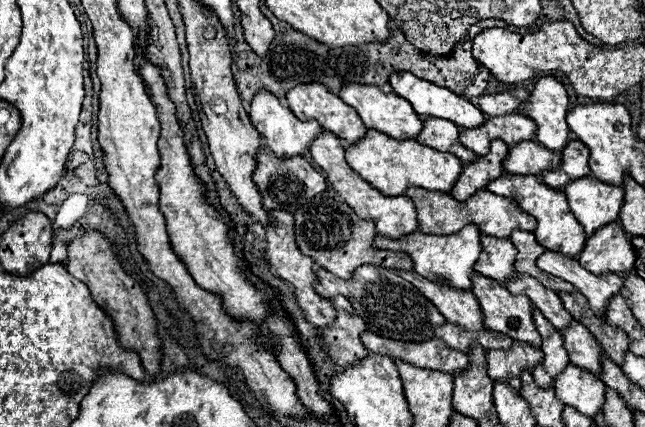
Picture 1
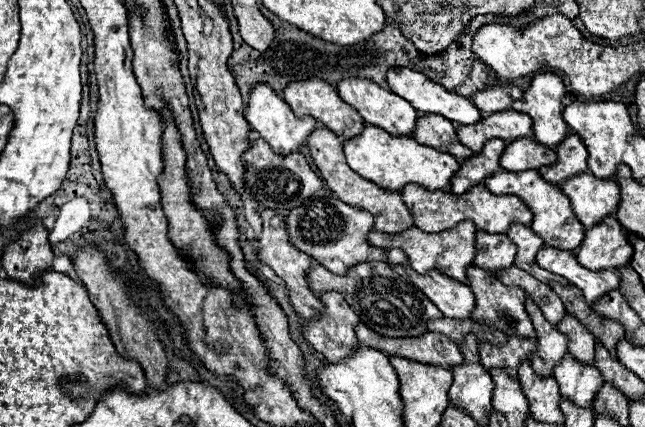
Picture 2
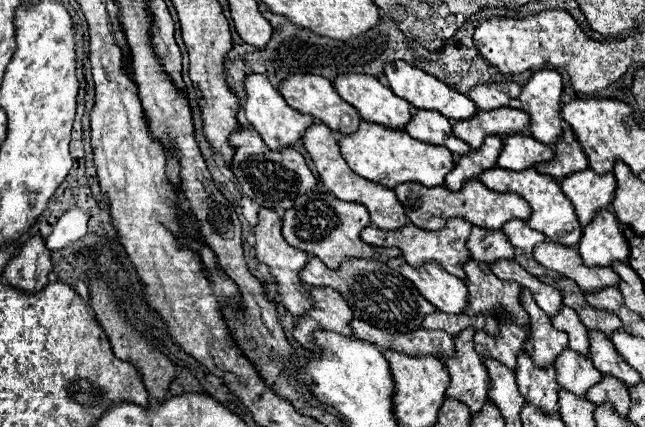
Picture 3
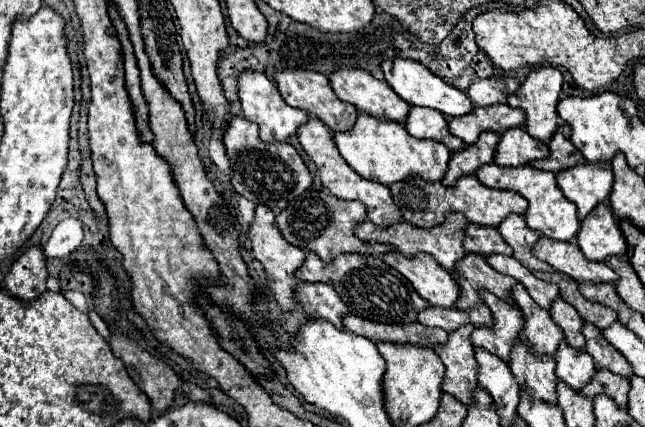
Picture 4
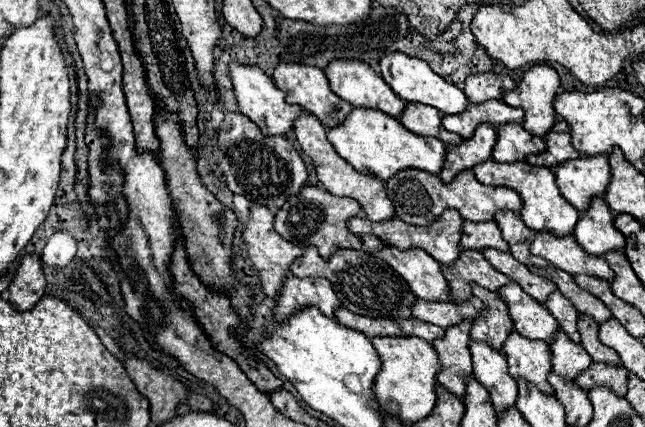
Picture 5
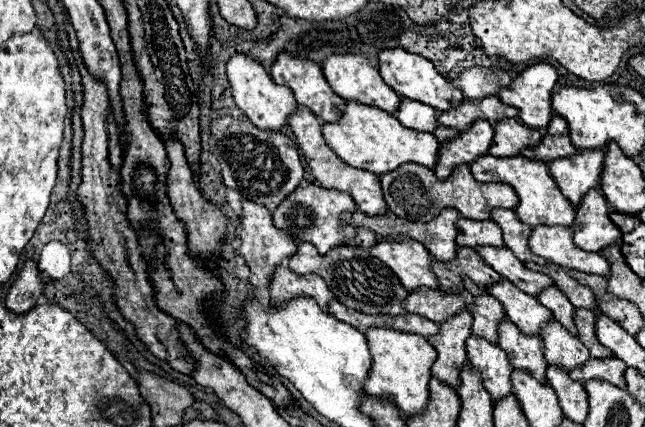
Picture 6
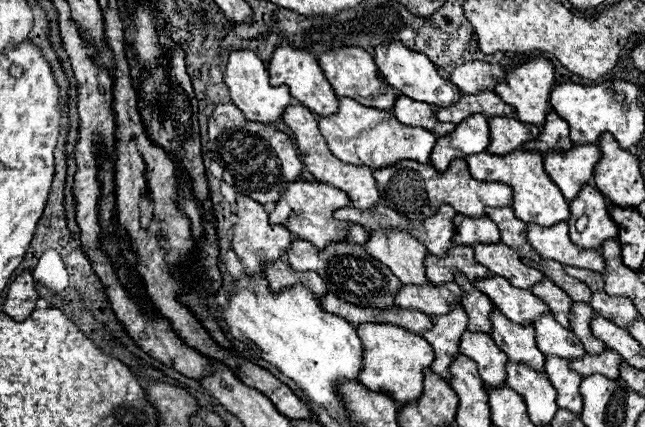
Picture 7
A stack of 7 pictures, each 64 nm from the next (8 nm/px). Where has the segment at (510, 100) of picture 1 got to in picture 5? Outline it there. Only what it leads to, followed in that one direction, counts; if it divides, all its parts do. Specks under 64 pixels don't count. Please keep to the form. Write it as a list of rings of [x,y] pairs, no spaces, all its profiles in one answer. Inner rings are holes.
[[[494,72],[486,74],[474,74],[468,76],[464,84],[464,94],[468,96],[470,102],[486,102],[486,100],[502,100],[506,88],[502,80]]]

